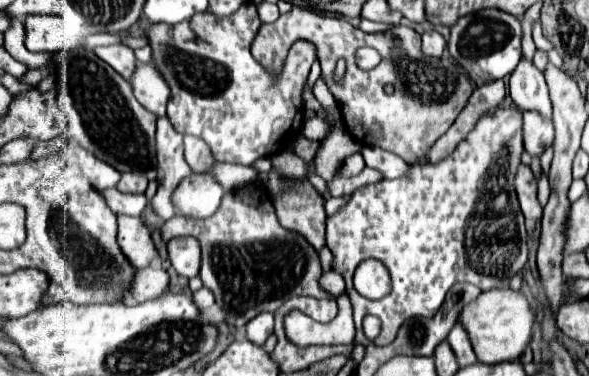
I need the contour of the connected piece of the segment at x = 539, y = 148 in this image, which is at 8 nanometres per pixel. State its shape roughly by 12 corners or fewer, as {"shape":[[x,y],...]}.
{"shape":[[523,112],[523,144],[541,156],[553,144],[553,124]]}

